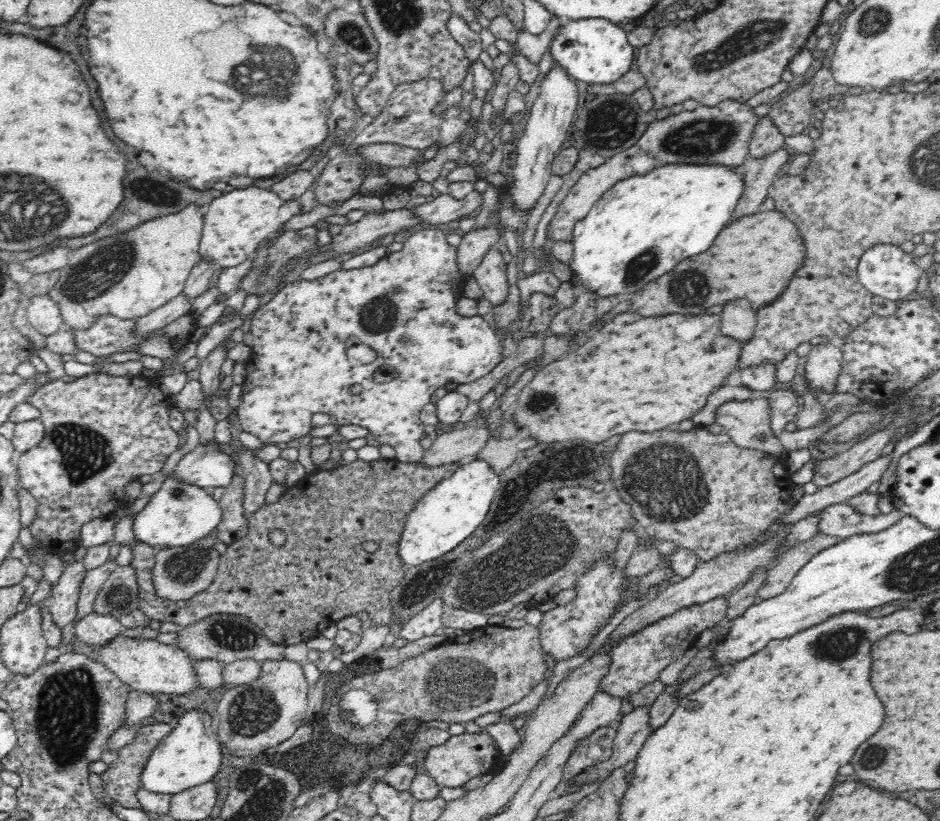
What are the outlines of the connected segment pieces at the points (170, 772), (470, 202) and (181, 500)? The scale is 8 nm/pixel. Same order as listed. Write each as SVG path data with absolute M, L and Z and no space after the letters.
M197 709L188 710L183 714L176 728L152 751L140 774L142 787L150 792L172 796L187 788L212 781L222 764L222 746L217 734L215 717Z
M473 190L460 200L449 194L440 195L431 202L425 202L414 207L414 215L420 217L420 224L414 226L414 229L428 227L442 227L452 220L468 217L478 206L482 204L484 193Z
M171 473L146 507L134 516L133 531L138 542L160 550L162 547L186 546L212 535L221 519L222 510L209 490L182 483Z

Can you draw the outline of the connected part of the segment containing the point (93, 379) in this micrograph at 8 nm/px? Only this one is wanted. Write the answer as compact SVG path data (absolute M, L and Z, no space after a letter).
M92 373L86 376L76 377L72 382L64 382L61 379L50 381L44 386L40 386L32 396L28 396L26 402L34 405L34 407L40 410L40 422L45 426L45 435L40 444L37 444L35 448L28 450L17 456L17 470L19 471L19 484L21 488L26 489L32 494L34 499L38 502L36 519L32 522L29 530L32 537L37 540L40 545L61 545L70 543L79 543L81 539L81 529L84 524L94 520L94 518L101 518L106 515L114 514L119 507L126 501L125 488L130 481L139 479L143 475L154 476L157 472L161 471L164 467L164 463L170 454L179 450L180 438L174 428L170 426L170 410L177 408L180 412L185 410L196 410L203 405L205 399L200 381L196 379L190 379L185 384L183 389L175 396L164 395L164 392L160 390L159 384L156 380L145 381L144 376L113 376L104 373Z

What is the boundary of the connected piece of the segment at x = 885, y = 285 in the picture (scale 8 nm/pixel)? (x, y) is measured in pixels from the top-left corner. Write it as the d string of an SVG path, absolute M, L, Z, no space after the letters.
M877 244L860 257L857 275L863 287L875 296L891 301L902 300L918 288L923 271L914 263L913 256L894 244Z

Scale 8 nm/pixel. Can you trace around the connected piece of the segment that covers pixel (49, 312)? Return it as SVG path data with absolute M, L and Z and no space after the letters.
M48 293L34 295L29 298L29 302L26 312L27 320L40 334L48 336L66 328L62 315L60 315L58 303L52 300Z

